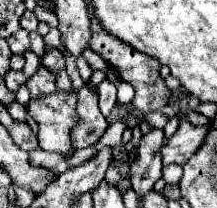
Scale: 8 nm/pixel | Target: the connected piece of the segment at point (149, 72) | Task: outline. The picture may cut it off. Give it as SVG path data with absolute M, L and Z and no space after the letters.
M93 19L93 25L91 25L91 31L93 31L93 37L89 41L89 47L93 51L97 51L109 65L113 65L117 69L117 75L131 83L135 87L135 97L133 97L133 107L139 109L143 115L145 113L151 113L151 111L157 111L161 109L163 105L167 105L167 99L171 95L171 91L167 89L167 85L163 83L161 75L159 75L159 61L155 61L153 57L149 55L143 55L143 53L137 53L133 51L129 45L125 45L123 41L117 41L115 37L111 37L109 33L105 33L99 23Z

